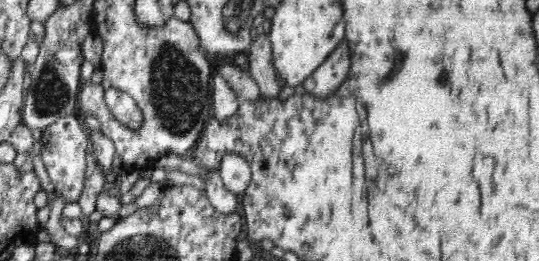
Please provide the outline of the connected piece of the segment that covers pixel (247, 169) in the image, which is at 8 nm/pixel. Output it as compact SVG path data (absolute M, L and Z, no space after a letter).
M235 153L223 157L219 171L225 188L235 196L244 194L252 181L252 169L249 163Z

